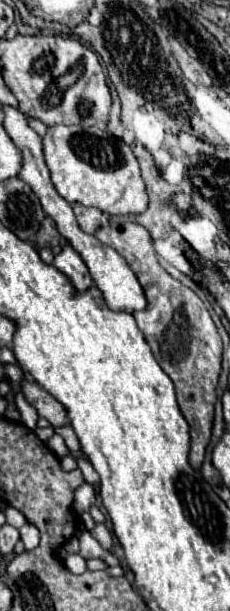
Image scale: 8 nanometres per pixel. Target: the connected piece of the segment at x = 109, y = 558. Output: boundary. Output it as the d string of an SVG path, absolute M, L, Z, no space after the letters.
M83 531L79 535L79 543L81 543L81 551L79 551L81 557L85 557L85 559L101 559L107 565L117 565L117 557L113 553L107 553L89 531Z

